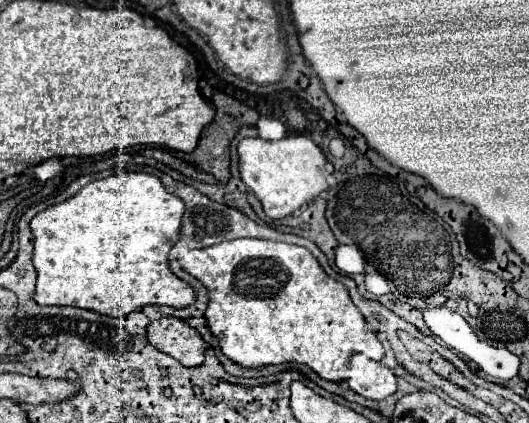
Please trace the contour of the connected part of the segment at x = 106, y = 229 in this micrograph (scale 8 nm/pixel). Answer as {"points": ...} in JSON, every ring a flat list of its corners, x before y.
{"points":[[134,171,96,179,64,203,44,209,30,221,34,243,32,263,38,275,34,301,38,305,72,305,112,317,126,317,144,305,190,305,196,299,194,289,168,267,168,251,178,241,182,213,182,199,166,191,158,177]]}

